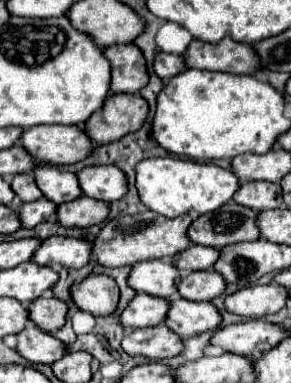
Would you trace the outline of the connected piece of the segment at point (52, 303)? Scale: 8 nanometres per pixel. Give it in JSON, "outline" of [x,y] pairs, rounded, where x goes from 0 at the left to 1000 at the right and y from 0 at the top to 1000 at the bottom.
{"outline":[[[131,775],[96,796],[103,833],[158,869],[192,869],[220,843],[234,822],[234,796],[192,775]]]}

